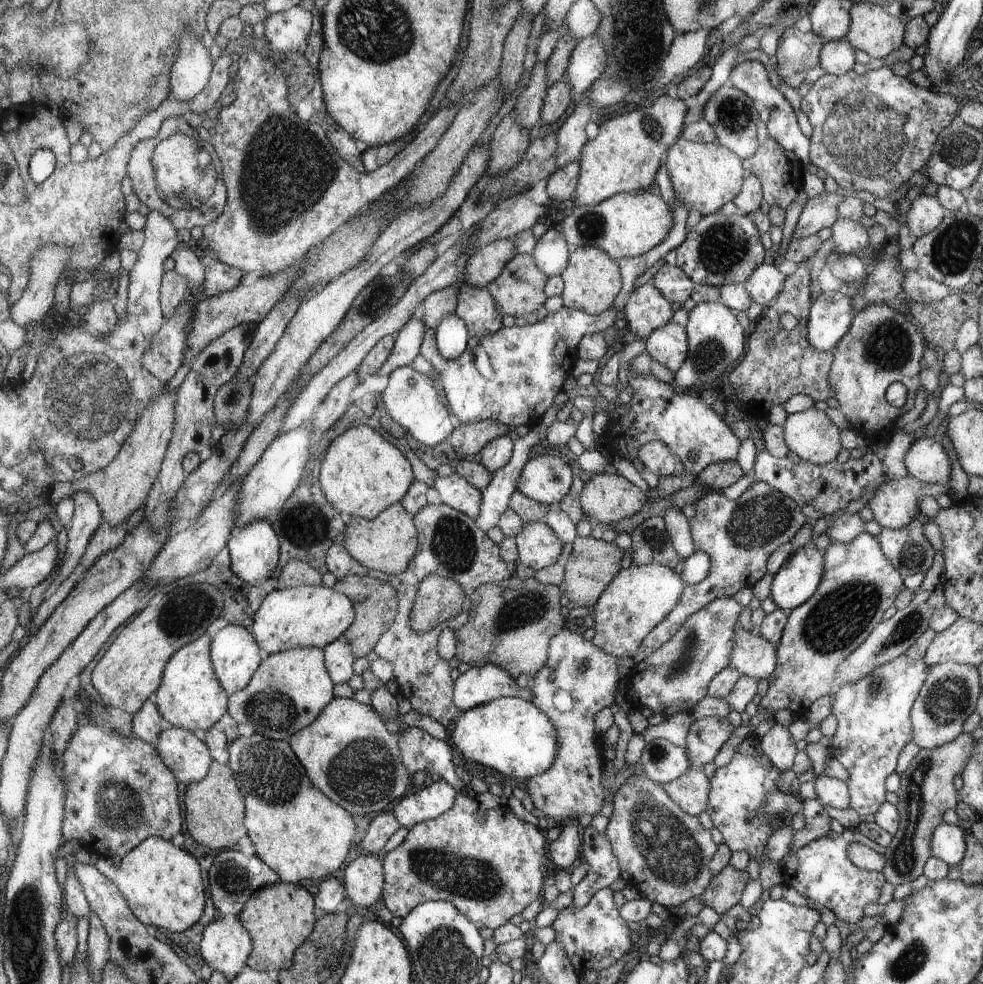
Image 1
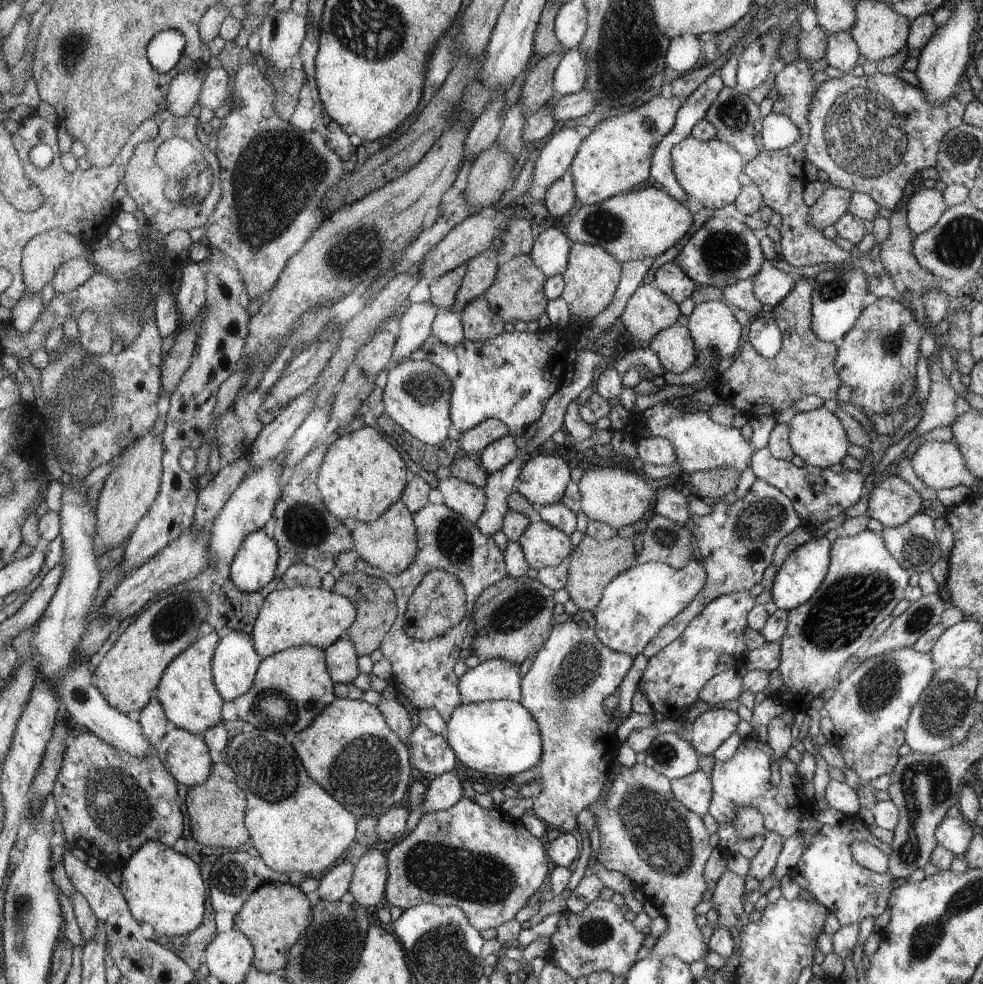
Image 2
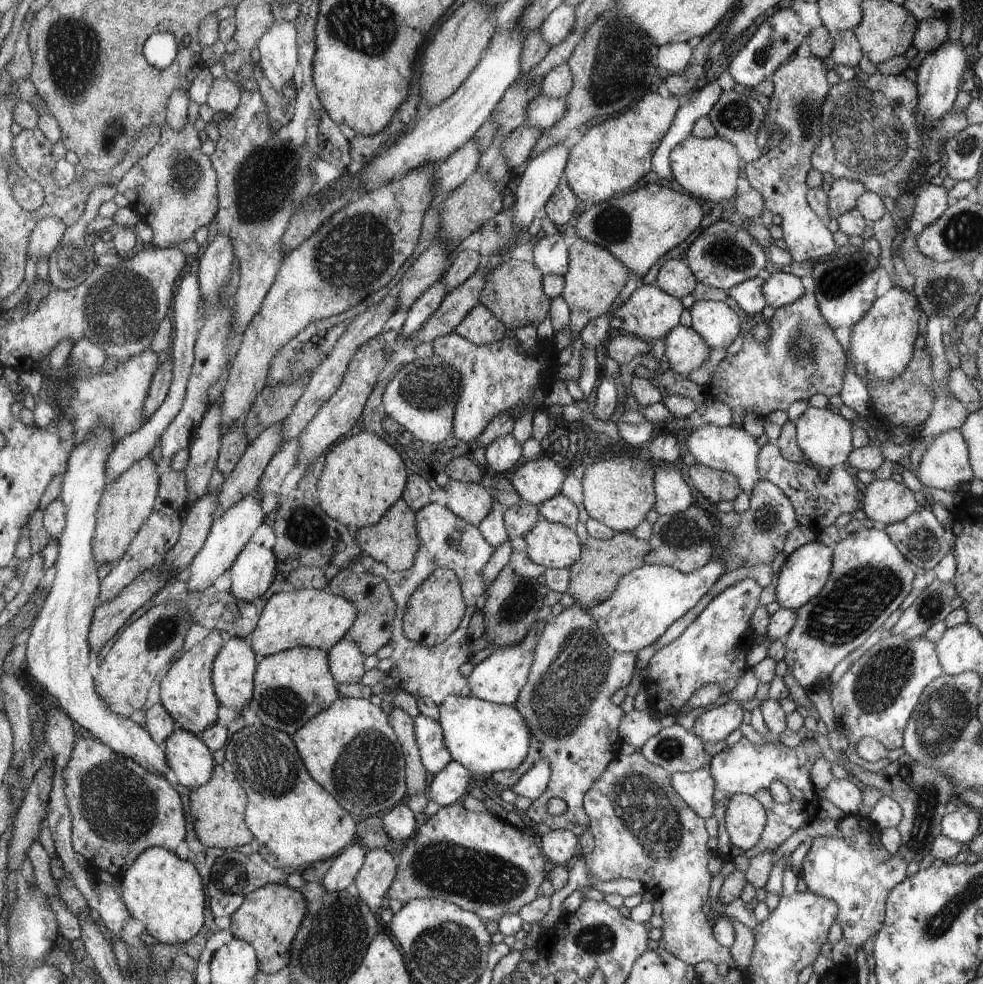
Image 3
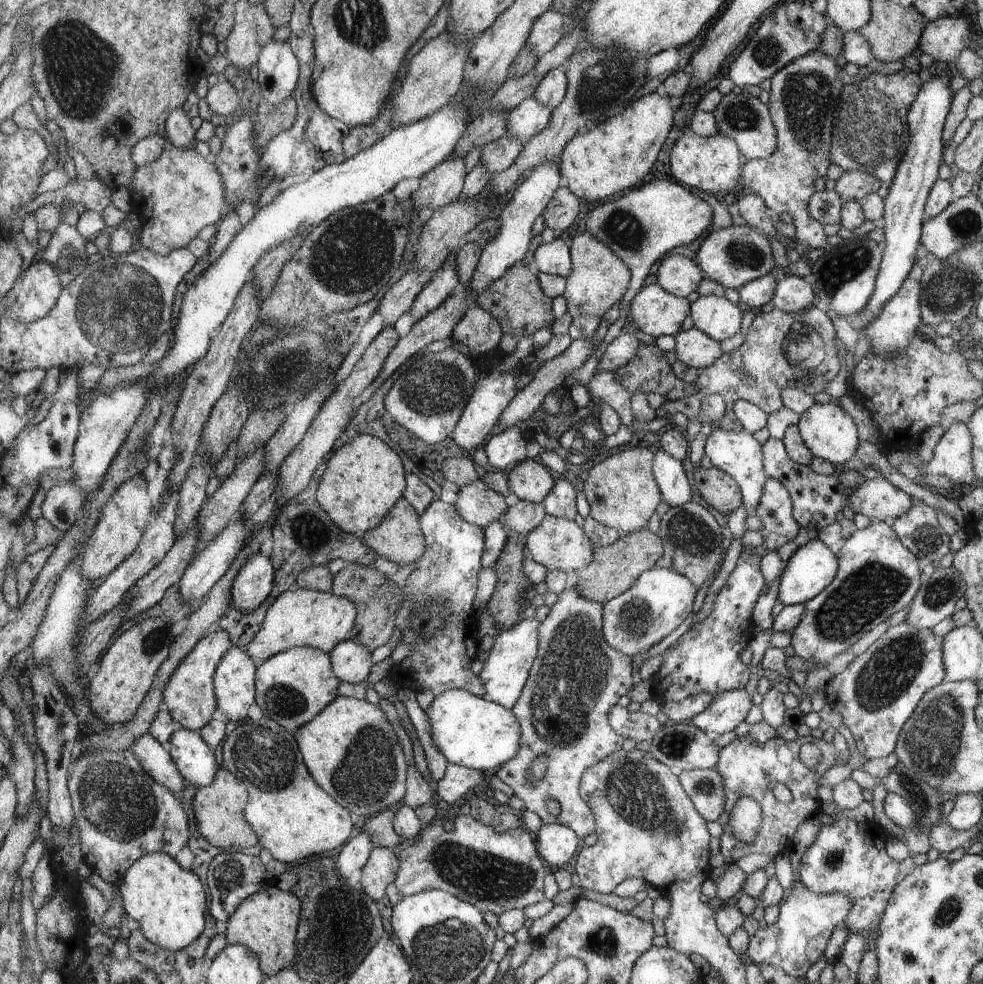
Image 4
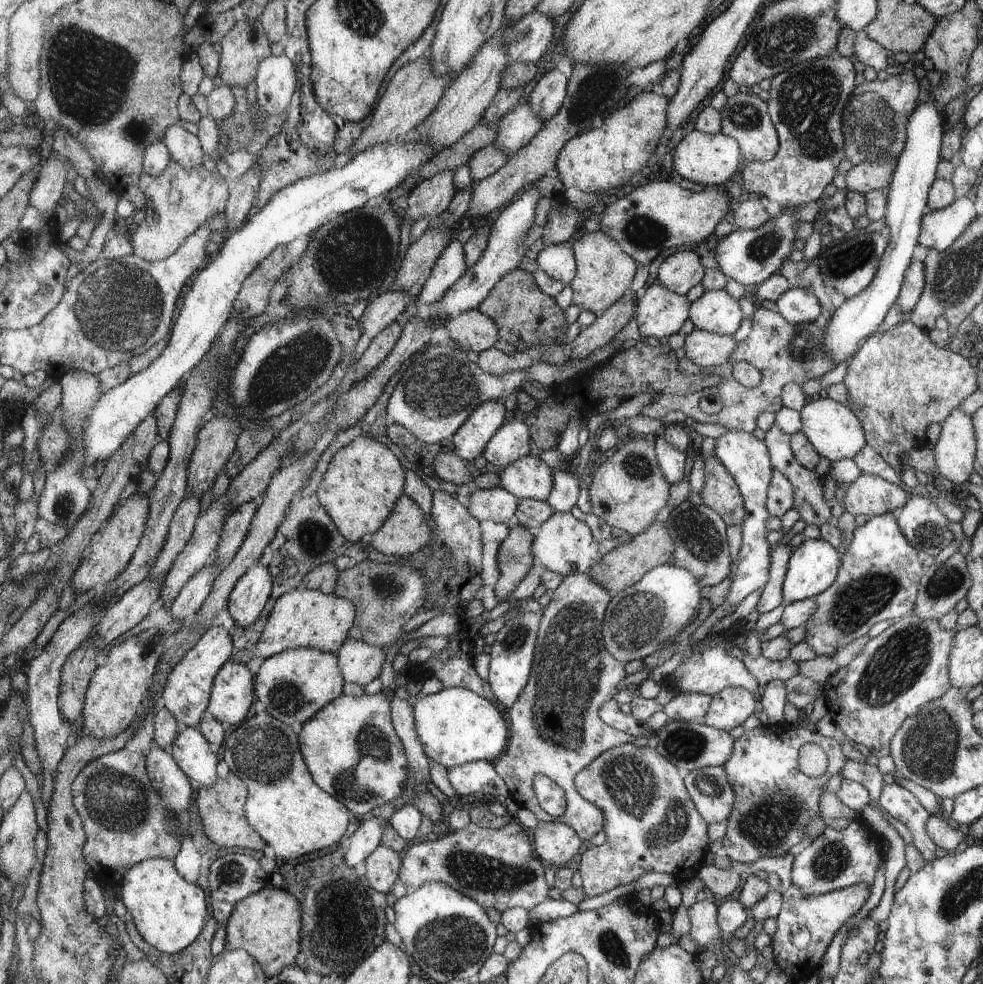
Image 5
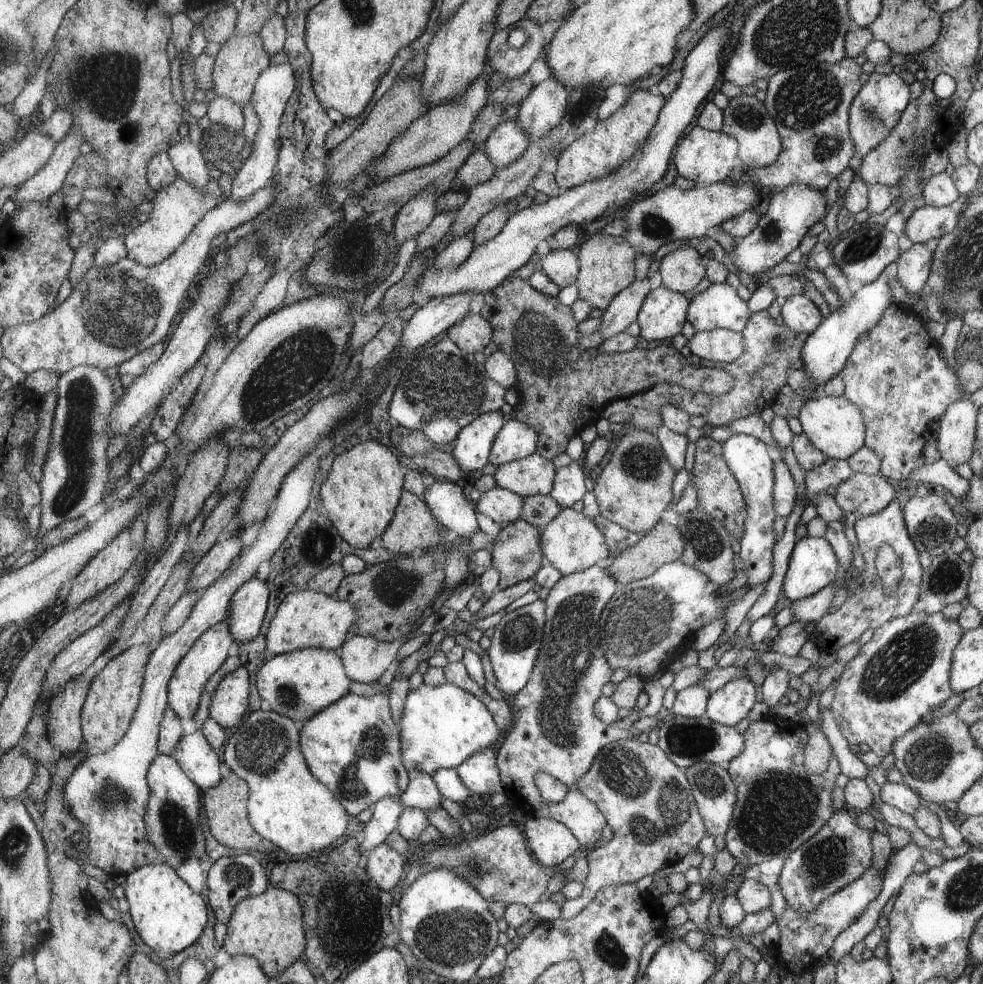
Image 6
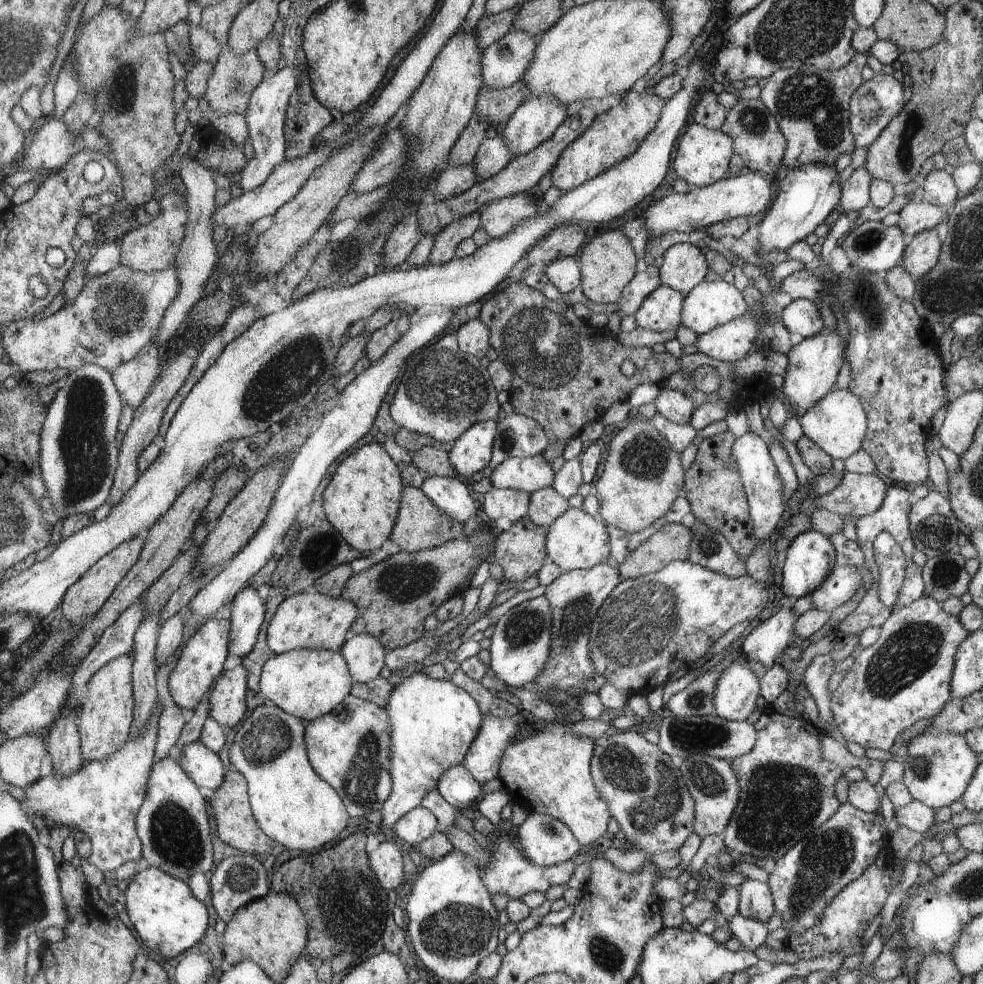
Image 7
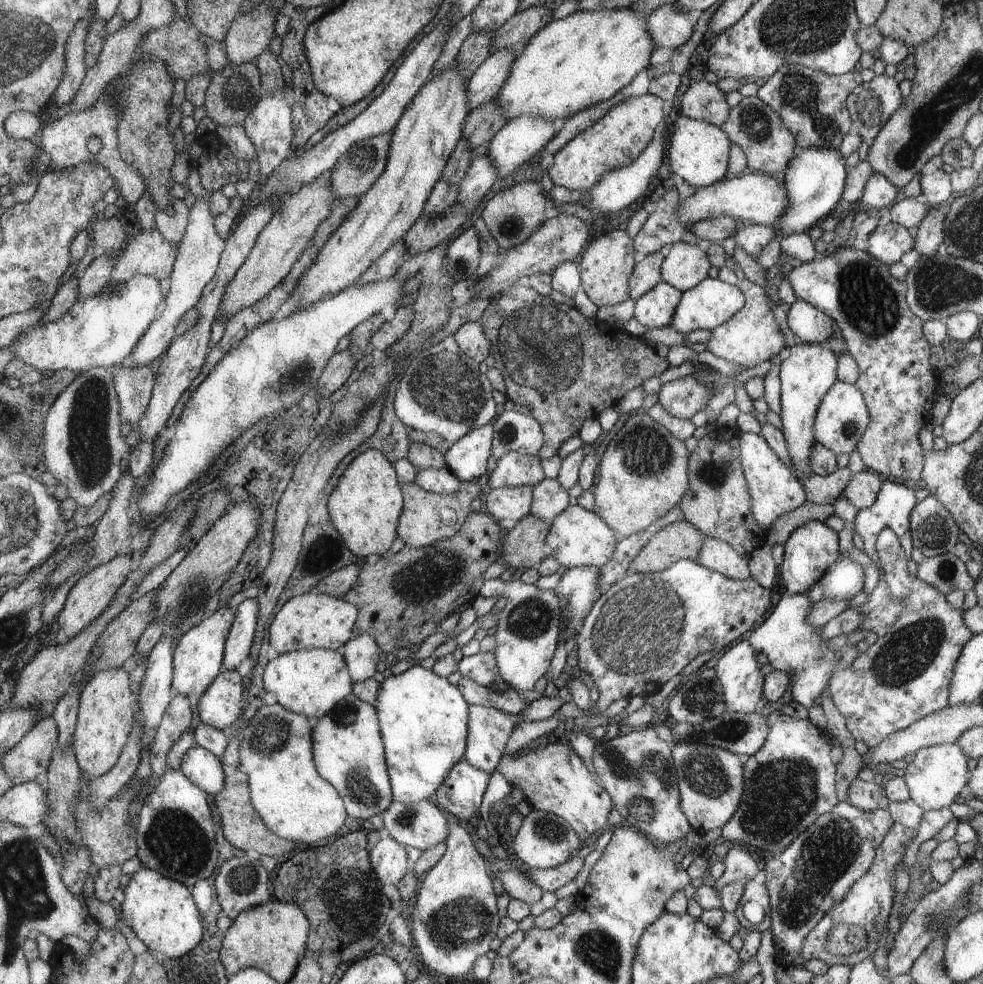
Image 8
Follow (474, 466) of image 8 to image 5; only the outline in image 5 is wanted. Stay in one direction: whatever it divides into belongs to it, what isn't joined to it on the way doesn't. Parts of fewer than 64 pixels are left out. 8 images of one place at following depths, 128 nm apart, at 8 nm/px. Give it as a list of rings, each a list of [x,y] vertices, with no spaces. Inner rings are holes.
[[[504,399],[486,401],[475,408],[471,418],[450,438],[452,451],[467,462],[481,456],[496,431],[504,424],[508,413],[504,403]]]

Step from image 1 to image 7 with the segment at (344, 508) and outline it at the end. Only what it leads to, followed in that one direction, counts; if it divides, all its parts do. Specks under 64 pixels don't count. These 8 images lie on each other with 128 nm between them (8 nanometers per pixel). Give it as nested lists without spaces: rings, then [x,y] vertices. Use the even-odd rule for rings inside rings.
[[[370,443],[346,456],[323,492],[323,508],[352,548],[369,555],[391,538],[402,502],[402,482],[396,460],[383,445]]]

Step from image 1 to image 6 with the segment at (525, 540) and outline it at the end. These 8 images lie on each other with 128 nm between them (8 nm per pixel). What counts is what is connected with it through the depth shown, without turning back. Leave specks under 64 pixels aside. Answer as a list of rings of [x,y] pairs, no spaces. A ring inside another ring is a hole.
[[[572,507],[563,509],[542,530],[542,548],[545,560],[552,564],[562,576],[587,570],[610,556],[606,538],[599,526],[590,517],[576,512]]]

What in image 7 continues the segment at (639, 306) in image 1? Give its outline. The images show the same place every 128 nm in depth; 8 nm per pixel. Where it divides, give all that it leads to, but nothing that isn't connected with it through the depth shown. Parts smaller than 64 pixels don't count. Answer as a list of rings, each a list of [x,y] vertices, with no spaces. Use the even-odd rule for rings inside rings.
[[[661,285],[656,288],[634,314],[638,327],[653,332],[678,330],[683,322],[684,296]]]

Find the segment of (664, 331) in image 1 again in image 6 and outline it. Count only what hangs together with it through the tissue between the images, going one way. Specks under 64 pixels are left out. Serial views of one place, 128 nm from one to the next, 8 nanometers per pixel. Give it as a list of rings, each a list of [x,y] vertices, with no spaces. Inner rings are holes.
[[[726,329],[696,332],[687,346],[698,360],[720,363],[732,363],[746,351],[743,334]]]

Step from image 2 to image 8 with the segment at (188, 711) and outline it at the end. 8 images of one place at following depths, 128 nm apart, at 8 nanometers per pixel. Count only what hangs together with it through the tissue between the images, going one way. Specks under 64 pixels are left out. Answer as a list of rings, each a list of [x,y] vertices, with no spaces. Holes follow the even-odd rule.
[[[227,605],[211,612],[205,620],[185,632],[173,650],[172,688],[176,693],[189,696],[190,692],[203,694],[220,674],[226,650],[227,636],[230,634],[235,613]]]

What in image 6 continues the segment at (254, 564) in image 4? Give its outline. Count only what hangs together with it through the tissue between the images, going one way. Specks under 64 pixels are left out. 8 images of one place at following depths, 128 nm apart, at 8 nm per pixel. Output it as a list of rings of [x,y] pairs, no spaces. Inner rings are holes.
[[[255,575],[234,592],[225,621],[236,643],[248,643],[260,634],[268,610],[269,590],[266,583]]]

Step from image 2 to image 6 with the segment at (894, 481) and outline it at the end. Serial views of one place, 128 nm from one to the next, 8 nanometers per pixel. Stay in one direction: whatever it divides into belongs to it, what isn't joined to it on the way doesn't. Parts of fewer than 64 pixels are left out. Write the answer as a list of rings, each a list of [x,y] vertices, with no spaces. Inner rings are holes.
[[[854,473],[837,487],[834,500],[845,515],[866,517],[883,511],[892,503],[894,496],[896,490],[890,486],[886,477]]]

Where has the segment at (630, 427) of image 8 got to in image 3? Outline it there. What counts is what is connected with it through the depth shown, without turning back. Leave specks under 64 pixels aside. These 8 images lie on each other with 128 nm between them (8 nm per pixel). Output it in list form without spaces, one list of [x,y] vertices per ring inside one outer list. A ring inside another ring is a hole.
[[[618,455],[608,460],[585,465],[583,486],[583,505],[590,518],[609,526],[617,533],[630,533],[646,514],[654,508],[655,484],[652,484],[654,466],[640,458]]]

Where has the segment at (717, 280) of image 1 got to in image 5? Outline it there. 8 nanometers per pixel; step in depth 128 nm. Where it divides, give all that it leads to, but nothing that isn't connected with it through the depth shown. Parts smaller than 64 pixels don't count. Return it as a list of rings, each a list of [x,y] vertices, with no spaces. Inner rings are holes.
[[[788,207],[774,217],[770,217],[762,226],[755,229],[734,229],[729,235],[720,239],[715,246],[714,266],[720,267],[728,278],[744,286],[763,283],[769,276],[775,275],[788,260],[799,221],[794,217],[796,208]]]

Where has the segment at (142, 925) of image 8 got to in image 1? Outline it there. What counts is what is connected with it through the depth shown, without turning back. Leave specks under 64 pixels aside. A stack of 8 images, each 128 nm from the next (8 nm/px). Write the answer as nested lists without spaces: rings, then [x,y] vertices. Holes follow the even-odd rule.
[[[150,836],[139,847],[128,852],[120,866],[114,866],[110,858],[100,857],[94,865],[110,881],[114,881],[126,898],[131,912],[144,925],[164,928],[170,934],[188,931],[199,923],[206,906],[204,884],[200,876],[198,860],[186,849],[174,846],[162,837]]]

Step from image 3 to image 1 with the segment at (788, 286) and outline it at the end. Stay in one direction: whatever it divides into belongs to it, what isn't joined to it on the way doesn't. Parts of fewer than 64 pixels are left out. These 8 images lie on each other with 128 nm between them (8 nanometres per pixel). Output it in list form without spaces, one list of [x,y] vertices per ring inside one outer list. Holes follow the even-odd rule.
[[[764,264],[749,280],[744,282],[744,287],[751,294],[753,302],[762,305],[763,308],[768,308],[783,291],[786,281],[787,277],[776,265]]]

